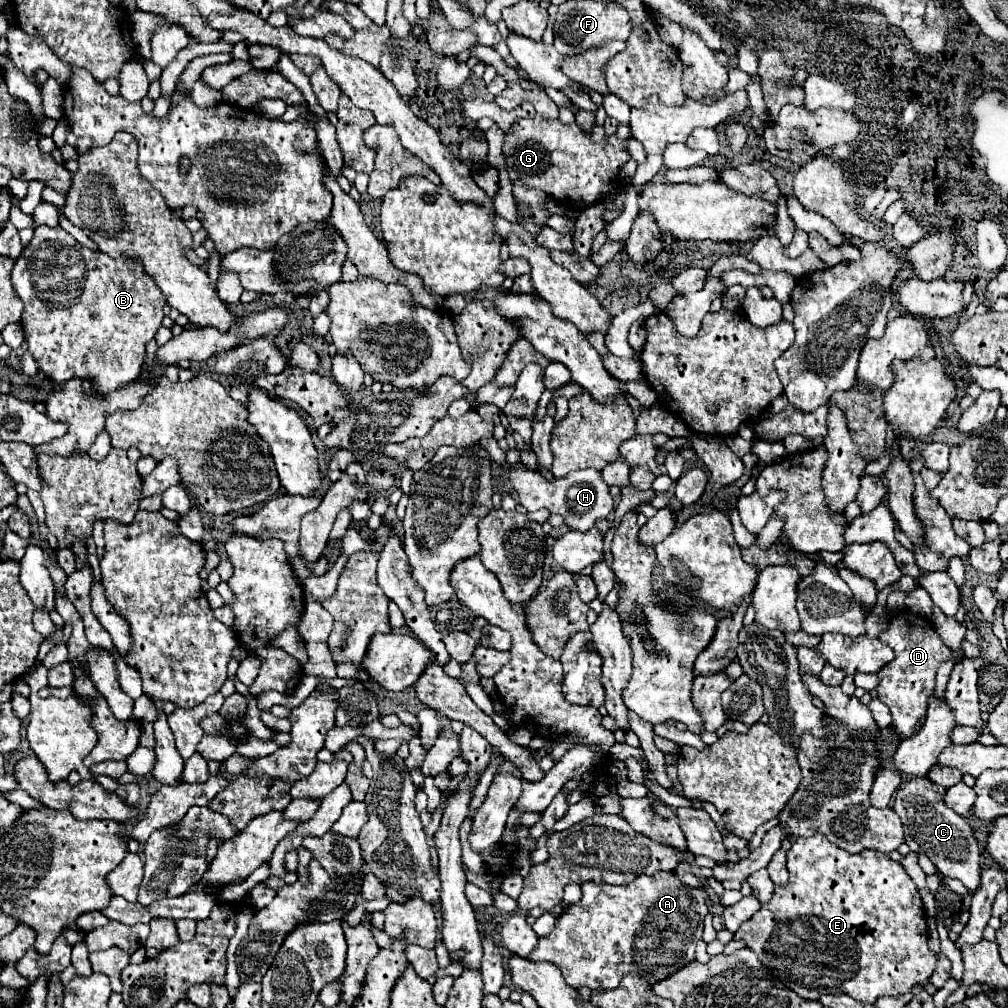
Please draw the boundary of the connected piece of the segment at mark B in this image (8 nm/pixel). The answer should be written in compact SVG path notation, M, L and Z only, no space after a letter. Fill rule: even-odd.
M39 227L29 243L29 247L23 249L23 253L19 255L19 259L15 261L15 267L11 271L11 283L13 283L13 289L15 293L19 295L19 299L23 301L25 305L25 311L21 315L21 325L23 325L23 331L25 331L25 339L27 339L27 345L29 345L29 351L33 353L33 357L37 359L39 363L39 369L53 381L53 383L63 383L63 381L69 381L73 377L77 379L83 379L83 381L89 381L93 387L97 387L97 391L101 393L109 393L113 389L117 389L119 385L123 383L129 383L133 381L137 375L139 375L139 369L143 365L143 357L145 357L145 345L147 341L153 339L153 335L157 333L157 329L161 327L161 319L163 319L163 307L167 305L161 289L155 285L153 277L149 277L149 273L145 273L141 261L137 259L131 259L131 257L109 257L107 253L101 253L101 251L93 251L93 249L87 249L83 247L81 243L77 243L67 231L63 231L61 227Z

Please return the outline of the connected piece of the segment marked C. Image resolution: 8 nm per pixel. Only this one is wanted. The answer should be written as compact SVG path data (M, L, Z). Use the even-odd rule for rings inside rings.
M927 777L911 779L895 793L893 809L903 821L905 841L911 851L925 853L945 877L959 879L969 891L975 891L979 887L981 869L977 839L973 837L973 829L969 827L969 823L943 803L943 795L945 789L941 791L941 787Z

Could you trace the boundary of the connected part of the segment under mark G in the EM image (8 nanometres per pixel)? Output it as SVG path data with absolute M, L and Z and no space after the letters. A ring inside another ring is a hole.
M541 115L517 119L509 131L503 133L503 157L509 179L521 179L527 187L535 187L551 195L555 201L561 203L575 203L579 207L587 207L597 203L605 193L609 193L615 185L615 171L609 165L621 165L629 159L625 153L625 141L619 141L615 135L605 139L603 127L595 125L591 135L585 133L577 123L563 125L559 119L543 119Z

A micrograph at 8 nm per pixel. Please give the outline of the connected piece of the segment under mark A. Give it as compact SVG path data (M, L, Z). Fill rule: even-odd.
M657 873L657 875L639 875L635 877L631 883L627 885L607 885L607 883L593 883L593 881L585 881L581 883L581 891L583 891L583 897L579 903L575 905L569 905L565 907L563 915L557 919L557 925L555 929L539 939L539 945L535 947L535 951L529 955L529 959L533 961L553 961L561 973L563 973L563 979L579 989L579 987L589 987L589 989L617 989L621 979L625 977L625 973L665 973L669 975L669 971L677 971L681 967L685 967L687 963L691 963L695 959L695 943L701 941L701 935L703 935L703 917L707 915L707 907L705 907L705 893L703 889L693 889L693 887L685 887L673 873Z

